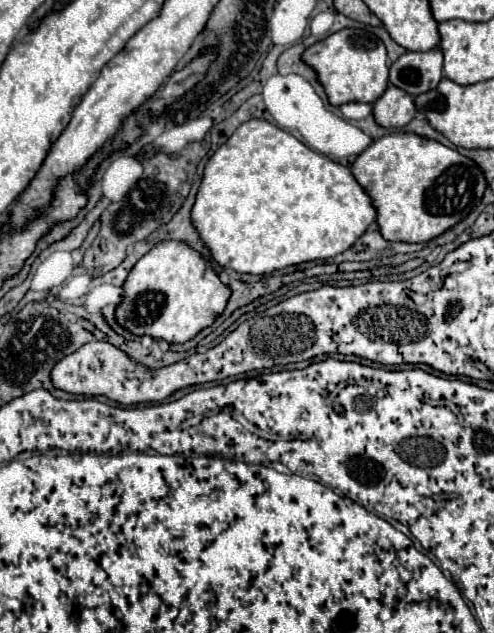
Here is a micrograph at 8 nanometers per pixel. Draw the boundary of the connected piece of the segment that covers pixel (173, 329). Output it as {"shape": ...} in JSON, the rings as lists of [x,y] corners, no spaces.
{"shape":[[[163,241],[133,265],[123,283],[123,301],[115,309],[115,319],[137,337],[149,335],[167,343],[185,343],[223,313],[229,295],[229,287],[219,281],[197,251],[181,241]]]}

